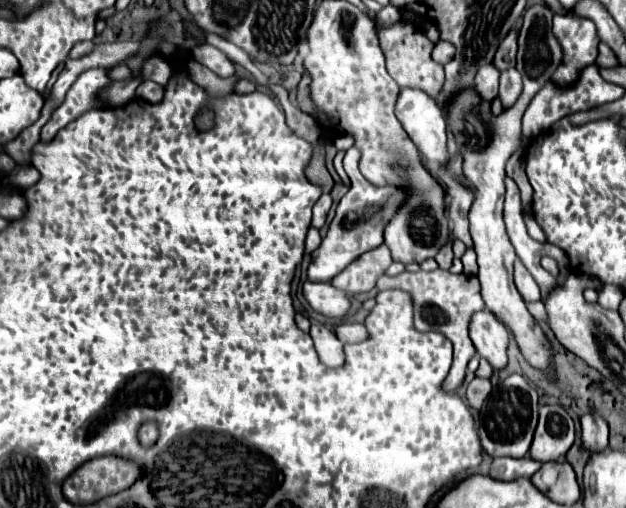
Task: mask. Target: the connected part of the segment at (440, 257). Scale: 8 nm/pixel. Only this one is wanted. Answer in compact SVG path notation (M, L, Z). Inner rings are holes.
M450 233L446 245L444 245L444 247L438 251L438 255L436 255L436 261L438 261L440 269L450 269L450 265L452 265L452 259L454 259L454 253L452 253L452 241L454 241L454 235Z

